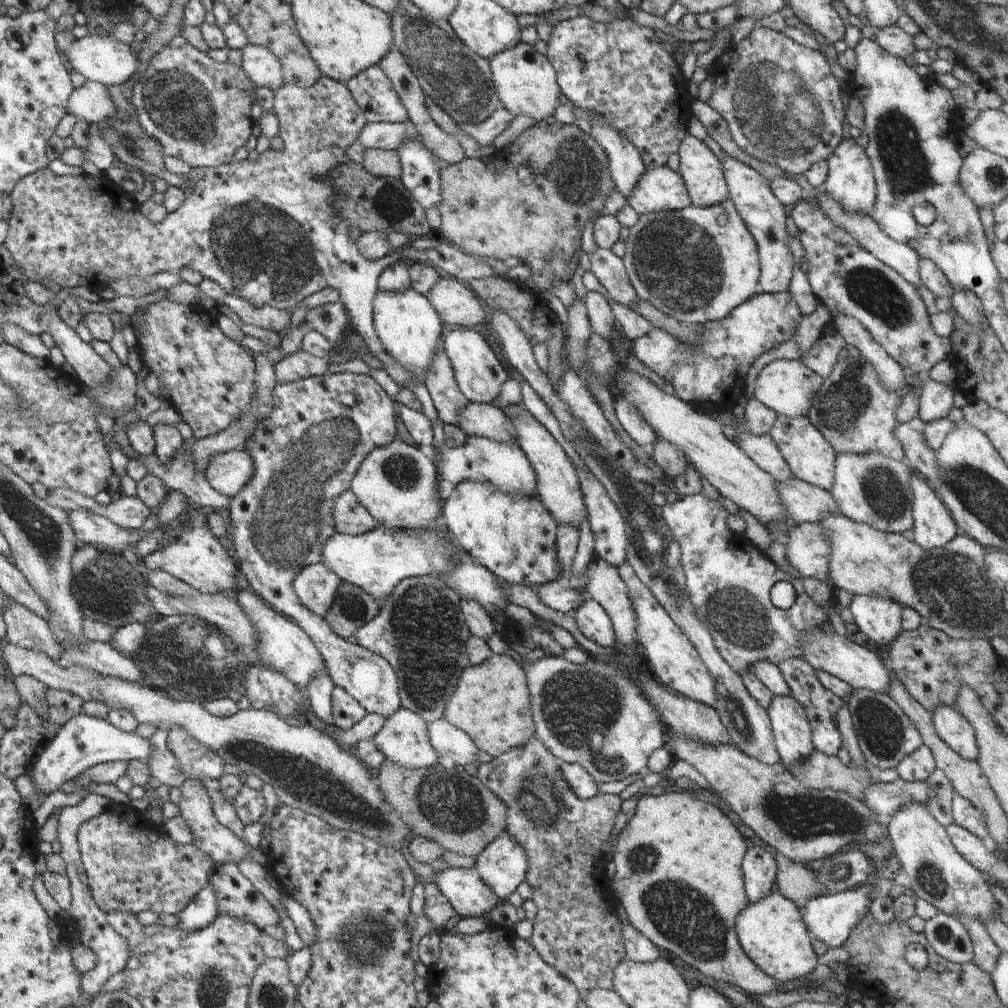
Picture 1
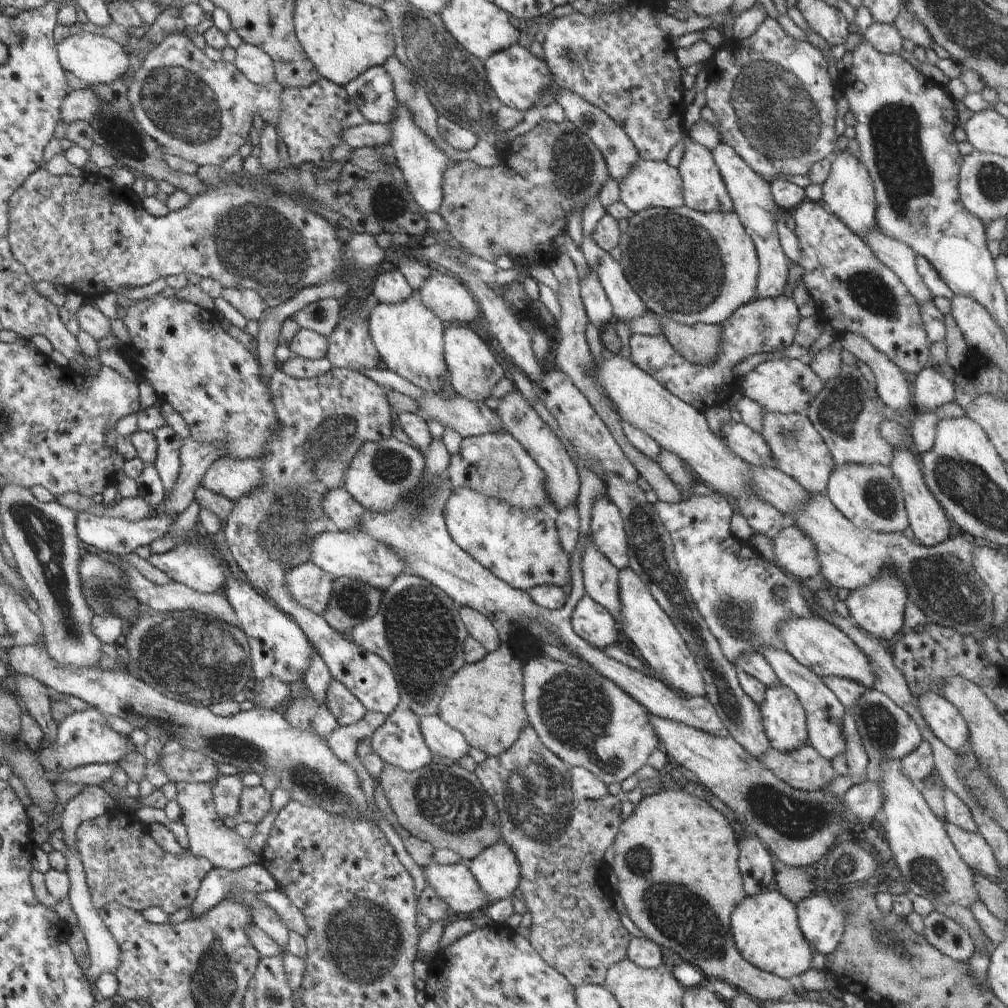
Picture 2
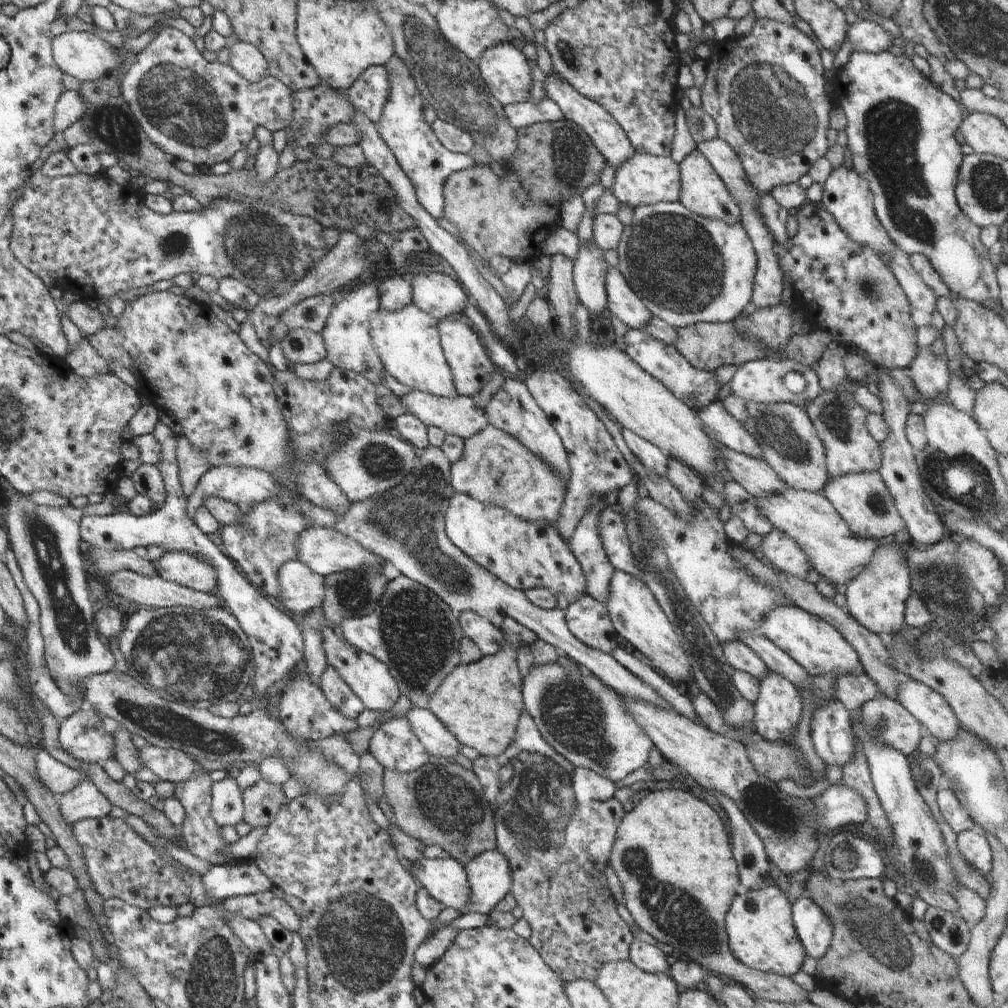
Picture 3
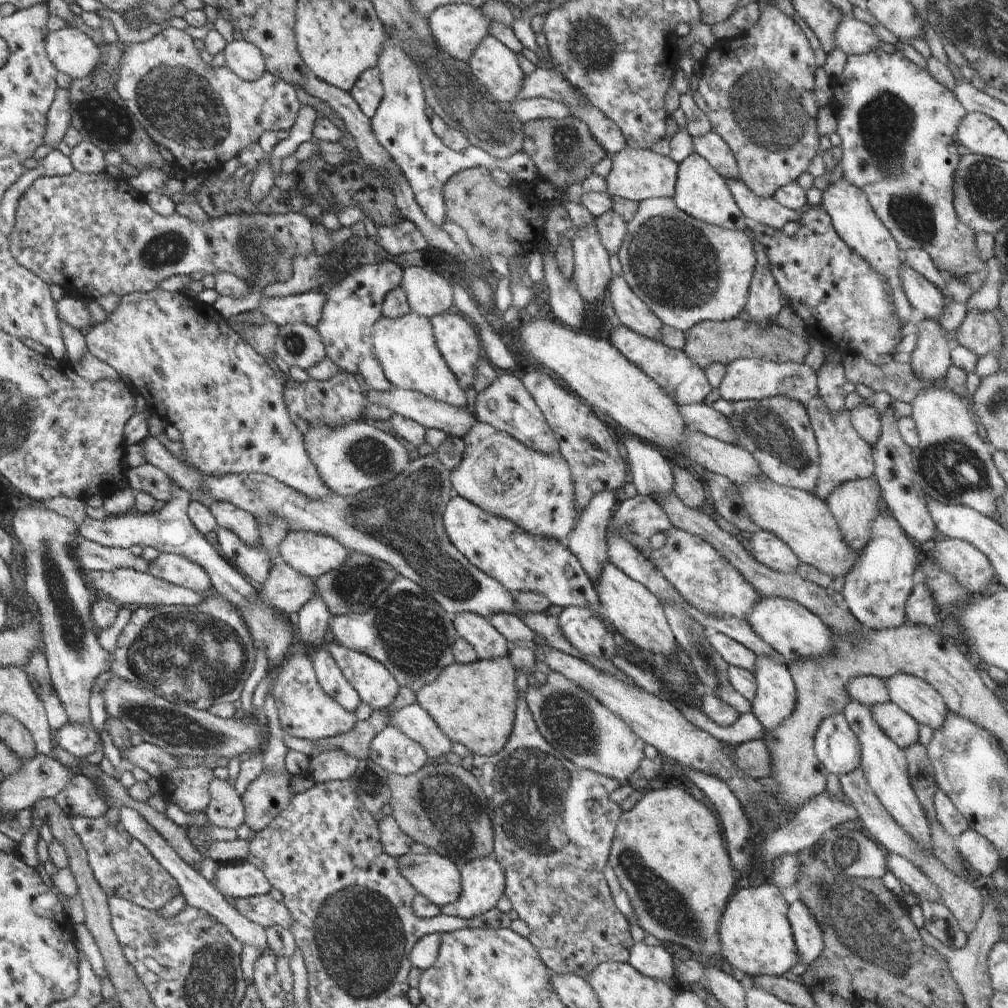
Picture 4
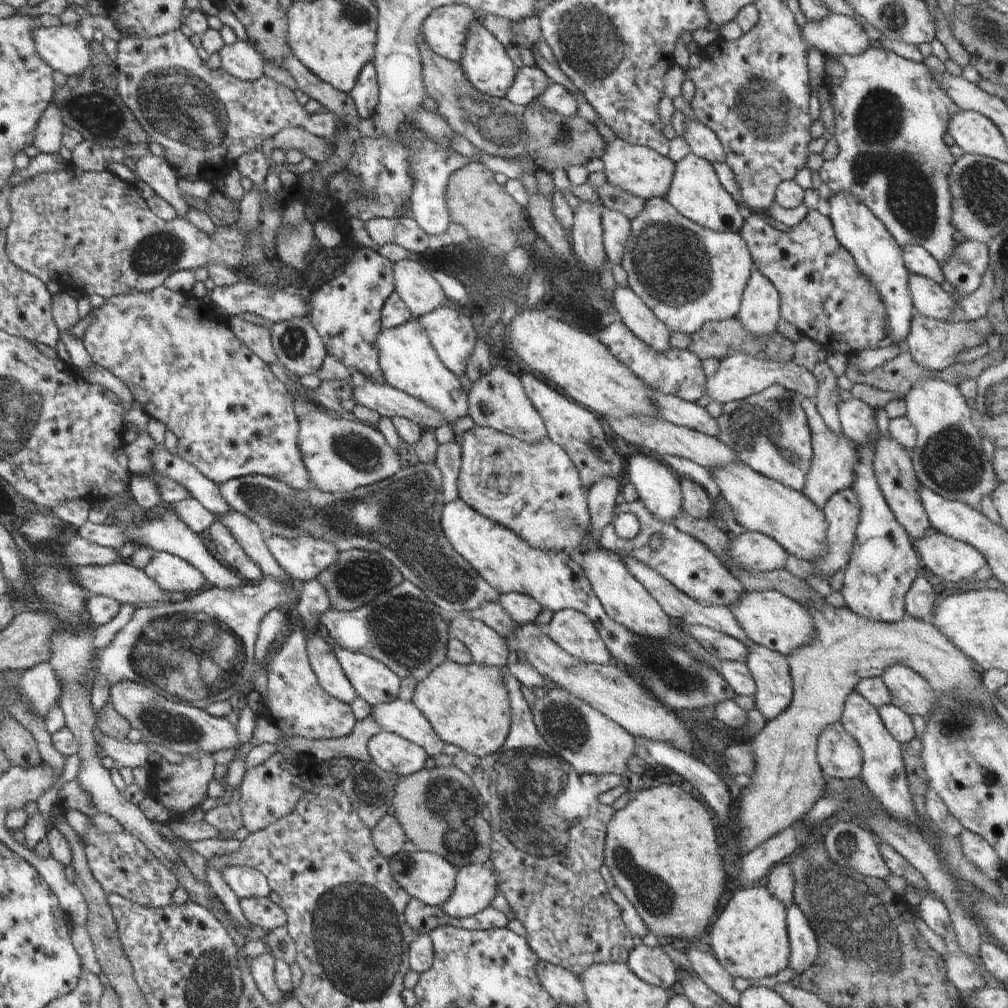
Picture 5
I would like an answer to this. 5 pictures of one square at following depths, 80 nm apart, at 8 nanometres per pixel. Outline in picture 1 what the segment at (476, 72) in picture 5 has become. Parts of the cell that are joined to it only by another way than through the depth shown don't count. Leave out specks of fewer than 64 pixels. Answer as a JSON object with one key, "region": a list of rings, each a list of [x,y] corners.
{"region":[[[520,42],[514,48],[495,54],[489,59],[489,67],[499,99],[514,117],[522,114],[534,118],[536,123],[544,121],[565,101],[553,64],[534,46]]]}

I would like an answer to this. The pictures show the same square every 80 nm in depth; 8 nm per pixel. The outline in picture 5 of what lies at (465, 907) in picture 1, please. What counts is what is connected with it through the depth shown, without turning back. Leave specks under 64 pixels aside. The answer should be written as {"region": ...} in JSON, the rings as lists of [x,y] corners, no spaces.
{"region":[[[404,850],[388,860],[394,878],[398,884],[402,885],[402,888],[405,888],[411,898],[417,898],[424,904],[433,907],[441,907],[450,898],[456,884],[457,868],[439,854],[428,851],[408,852]]]}

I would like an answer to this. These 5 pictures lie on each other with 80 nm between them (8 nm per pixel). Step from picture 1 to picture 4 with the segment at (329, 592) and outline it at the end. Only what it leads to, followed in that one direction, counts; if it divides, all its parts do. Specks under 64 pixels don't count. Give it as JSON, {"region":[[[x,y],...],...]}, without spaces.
{"region":[[[282,559],[276,560],[269,572],[269,579],[262,585],[261,591],[257,590],[257,597],[269,607],[279,611],[284,616],[288,616],[291,612],[299,612],[299,610],[313,599],[317,588],[314,579],[304,576],[301,572],[294,570],[287,562]]]}

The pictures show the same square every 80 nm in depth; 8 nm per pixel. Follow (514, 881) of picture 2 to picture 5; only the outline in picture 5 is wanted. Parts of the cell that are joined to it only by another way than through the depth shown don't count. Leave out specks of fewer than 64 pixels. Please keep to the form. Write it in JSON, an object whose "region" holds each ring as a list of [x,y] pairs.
{"region":[[[490,860],[482,864],[469,864],[457,868],[456,884],[450,898],[441,906],[441,909],[454,919],[469,917],[491,906],[494,897],[499,894],[496,890],[497,876]]]}

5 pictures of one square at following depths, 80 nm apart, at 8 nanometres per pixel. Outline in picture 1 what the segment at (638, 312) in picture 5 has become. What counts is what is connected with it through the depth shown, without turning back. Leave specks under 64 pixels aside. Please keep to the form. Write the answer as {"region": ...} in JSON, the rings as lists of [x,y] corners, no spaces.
{"region":[[[597,246],[592,254],[588,254],[591,270],[598,282],[619,305],[634,309],[633,306],[640,299],[632,288],[622,258],[614,252]]]}

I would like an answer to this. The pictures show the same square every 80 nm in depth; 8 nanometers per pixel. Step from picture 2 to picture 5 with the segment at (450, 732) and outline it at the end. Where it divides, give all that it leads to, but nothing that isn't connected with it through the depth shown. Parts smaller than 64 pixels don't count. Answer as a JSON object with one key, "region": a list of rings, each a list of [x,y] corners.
{"region":[[[397,698],[371,707],[371,714],[382,731],[388,731],[423,748],[429,757],[442,754],[446,743],[414,703]]]}

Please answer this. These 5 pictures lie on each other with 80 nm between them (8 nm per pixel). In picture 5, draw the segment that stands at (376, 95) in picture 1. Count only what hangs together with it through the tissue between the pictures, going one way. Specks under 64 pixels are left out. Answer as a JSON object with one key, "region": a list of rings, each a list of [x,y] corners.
{"region":[[[373,61],[360,71],[356,84],[349,93],[361,118],[369,119],[379,103],[379,86]]]}

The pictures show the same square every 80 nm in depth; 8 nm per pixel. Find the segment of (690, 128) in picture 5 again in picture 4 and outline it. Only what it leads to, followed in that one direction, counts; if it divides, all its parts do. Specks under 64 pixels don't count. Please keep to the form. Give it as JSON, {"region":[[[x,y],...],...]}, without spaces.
{"region":[[[714,131],[693,138],[696,153],[708,161],[708,164],[727,180],[739,179],[739,168],[730,147]]]}

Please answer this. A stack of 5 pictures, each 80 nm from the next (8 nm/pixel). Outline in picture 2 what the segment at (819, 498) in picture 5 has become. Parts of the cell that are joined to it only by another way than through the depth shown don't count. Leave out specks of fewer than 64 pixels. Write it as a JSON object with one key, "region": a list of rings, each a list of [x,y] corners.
{"region":[[[844,363],[841,364],[839,376],[824,384],[804,413],[829,448],[834,468],[844,463],[890,465],[895,448],[880,434],[880,425],[887,419],[882,413],[884,401],[876,387],[864,379],[857,364],[850,366]]]}

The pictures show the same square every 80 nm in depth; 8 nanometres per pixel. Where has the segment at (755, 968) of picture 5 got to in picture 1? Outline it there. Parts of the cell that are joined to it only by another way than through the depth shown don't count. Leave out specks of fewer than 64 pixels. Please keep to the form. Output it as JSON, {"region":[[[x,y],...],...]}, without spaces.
{"region":[[[777,891],[757,903],[749,903],[741,910],[735,920],[735,929],[746,956],[768,976],[780,983],[806,977],[818,964],[818,956],[812,949],[800,909]]]}

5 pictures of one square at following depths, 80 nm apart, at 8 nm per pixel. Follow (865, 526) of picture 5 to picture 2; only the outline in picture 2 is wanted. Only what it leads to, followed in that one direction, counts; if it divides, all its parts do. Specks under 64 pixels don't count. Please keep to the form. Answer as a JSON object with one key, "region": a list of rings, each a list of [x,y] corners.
{"region":[[[885,567],[869,585],[850,591],[845,603],[854,624],[877,639],[892,640],[900,630],[904,630],[903,614],[908,601],[899,573],[893,567]]]}

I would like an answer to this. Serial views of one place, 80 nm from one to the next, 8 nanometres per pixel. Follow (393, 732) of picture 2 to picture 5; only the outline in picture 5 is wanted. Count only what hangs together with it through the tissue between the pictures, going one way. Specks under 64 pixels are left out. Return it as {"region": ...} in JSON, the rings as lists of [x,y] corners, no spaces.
{"region":[[[380,731],[367,744],[371,760],[387,773],[404,777],[425,767],[428,754],[416,743],[397,734]]]}

